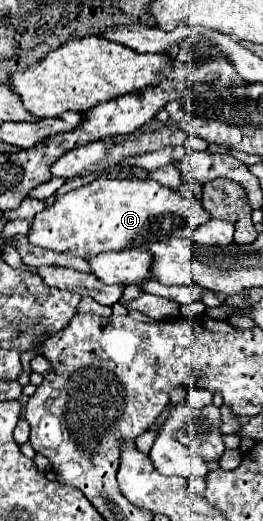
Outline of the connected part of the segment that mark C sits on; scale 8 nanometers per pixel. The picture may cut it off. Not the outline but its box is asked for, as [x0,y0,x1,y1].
[30,180,210,256]

